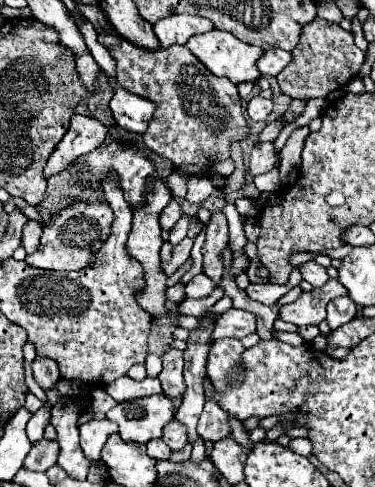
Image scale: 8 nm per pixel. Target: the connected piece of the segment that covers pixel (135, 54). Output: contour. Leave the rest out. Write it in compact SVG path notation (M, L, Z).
M119 36L119 46L111 46L109 52L117 62L119 84L157 104L155 118L143 134L147 148L171 160L177 172L195 176L229 176L235 168L229 158L229 144L231 140L243 140L249 132L237 86L227 78L211 74L199 58L181 44L143 50Z

